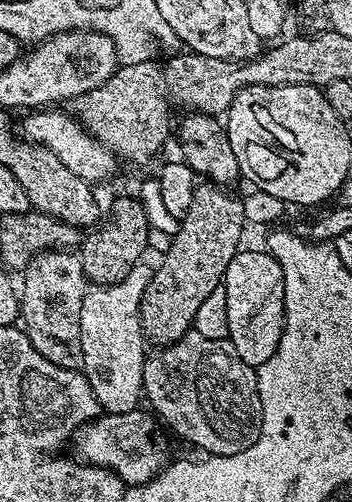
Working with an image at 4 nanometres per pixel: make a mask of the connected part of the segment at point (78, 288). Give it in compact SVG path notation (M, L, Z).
M49 249L39 251L27 267L23 268L24 288L19 288L20 319L23 330L28 332L30 341L42 357L54 361L59 367L73 369L83 368L82 340L81 340L81 308L84 294L89 290L90 284L84 270L79 254L68 249Z

